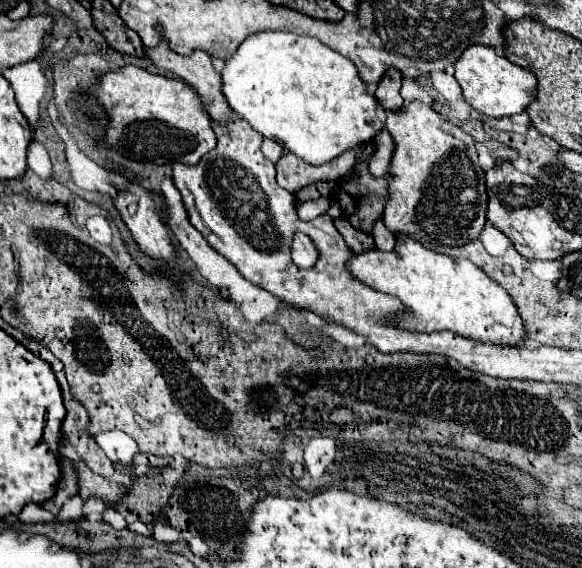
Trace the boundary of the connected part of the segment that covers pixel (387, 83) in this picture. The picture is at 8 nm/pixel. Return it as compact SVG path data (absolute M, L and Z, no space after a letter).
M389 69L383 75L383 79L381 79L381 83L379 83L377 91L375 91L375 97L379 99L383 109L387 109L387 111L401 111L401 107L403 107L403 97L399 93L401 81L403 81L403 75L397 69Z

